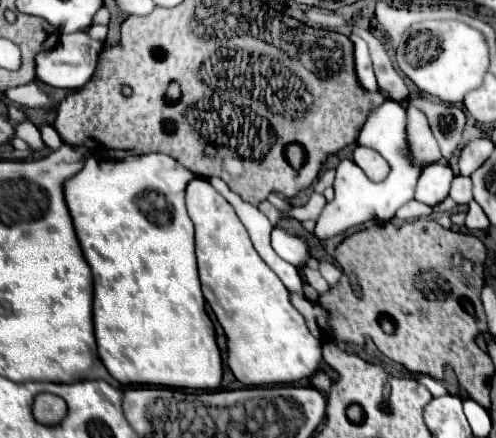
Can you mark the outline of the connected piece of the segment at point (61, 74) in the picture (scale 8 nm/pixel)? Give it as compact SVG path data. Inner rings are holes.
M85 31L71 33L71 35L61 35L57 47L37 55L37 59L35 59L35 63L37 63L37 79L51 85L51 87L79 89L93 77L93 73L97 69L101 49L103 49L103 41L91 39Z

